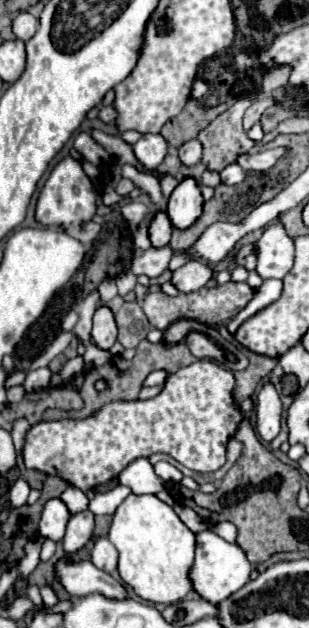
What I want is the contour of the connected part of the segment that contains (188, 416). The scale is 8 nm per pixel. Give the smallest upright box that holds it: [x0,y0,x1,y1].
[22,360,244,492]

